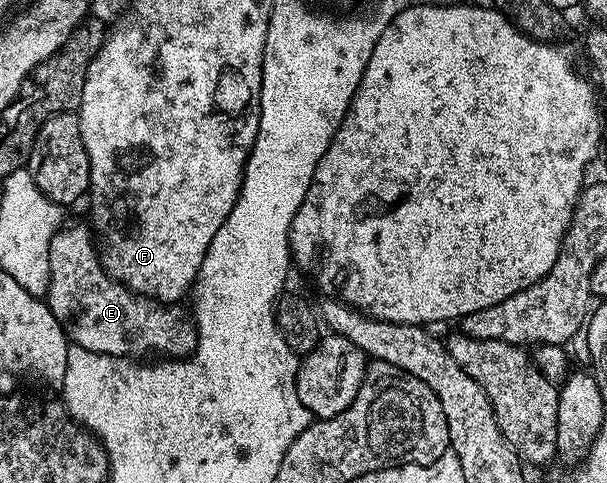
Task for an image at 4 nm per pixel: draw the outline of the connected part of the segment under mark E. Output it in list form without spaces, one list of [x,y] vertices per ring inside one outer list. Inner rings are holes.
[[[82,224],[59,227],[48,245],[48,256],[52,263],[48,268],[44,299],[52,314],[56,314],[62,323],[67,337],[77,347],[101,356],[123,358],[146,356],[149,352],[158,356],[154,358],[193,356],[198,347],[195,321],[189,315],[186,317],[178,306],[167,306],[141,295],[115,279],[100,255],[95,233],[87,228]]]

